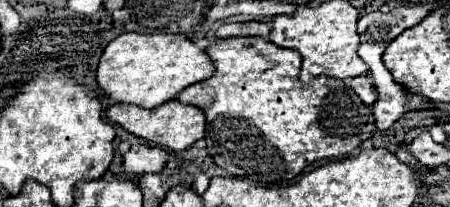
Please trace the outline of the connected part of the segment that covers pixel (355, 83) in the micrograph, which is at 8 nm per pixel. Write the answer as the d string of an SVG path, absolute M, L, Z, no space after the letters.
M361 75L361 77L357 77L357 79L351 79L353 91L361 97L361 101L365 101L365 105L373 105L375 99L377 99L377 89L375 89L375 93L373 93L373 91L369 89L369 83L373 85L371 77L365 77L365 75Z

